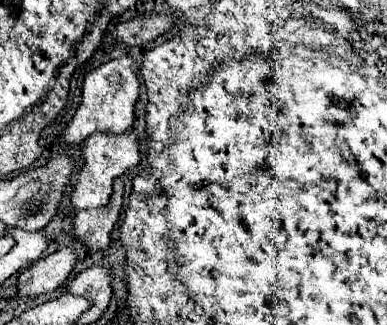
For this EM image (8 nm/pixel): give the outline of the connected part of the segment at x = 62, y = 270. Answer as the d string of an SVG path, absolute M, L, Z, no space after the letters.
M61 248L55 254L33 262L17 276L17 296L35 298L39 294L53 292L69 276L75 260L77 258L71 248Z

